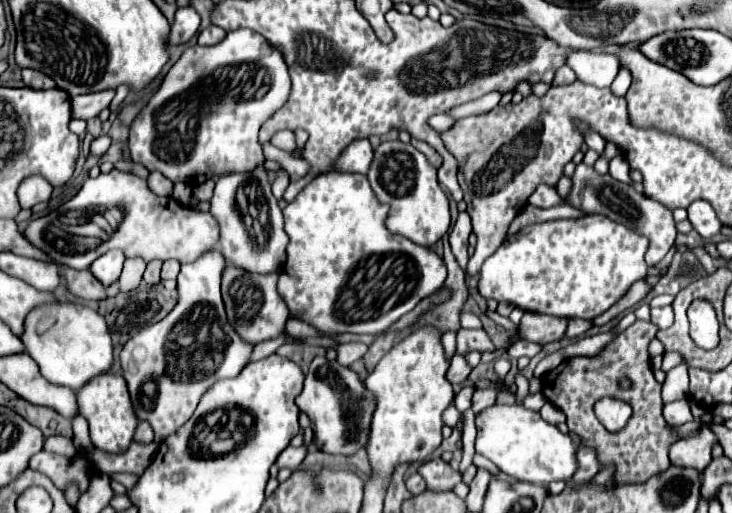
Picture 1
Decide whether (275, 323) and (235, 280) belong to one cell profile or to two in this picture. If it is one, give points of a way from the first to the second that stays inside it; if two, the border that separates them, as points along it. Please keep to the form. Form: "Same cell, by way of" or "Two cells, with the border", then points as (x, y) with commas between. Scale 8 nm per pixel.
Same cell, by way of (268, 289)

